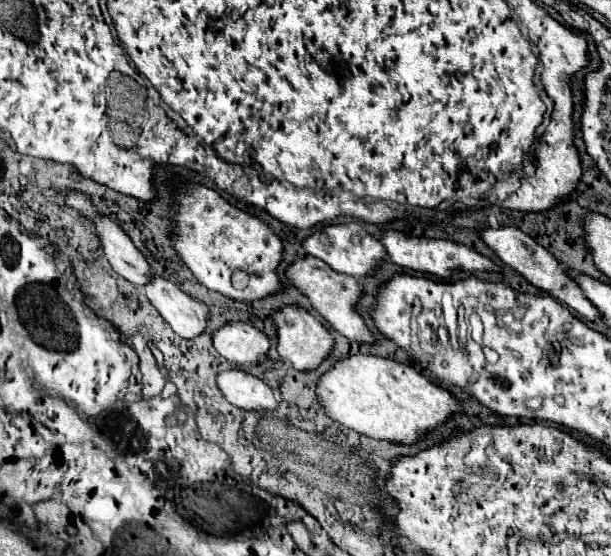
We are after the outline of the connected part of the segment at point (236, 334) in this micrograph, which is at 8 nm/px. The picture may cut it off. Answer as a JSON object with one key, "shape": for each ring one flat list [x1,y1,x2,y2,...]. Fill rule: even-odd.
{"shape":[[227,322,213,336,215,350,231,364,239,368,255,366,269,352,269,338,245,322]]}

